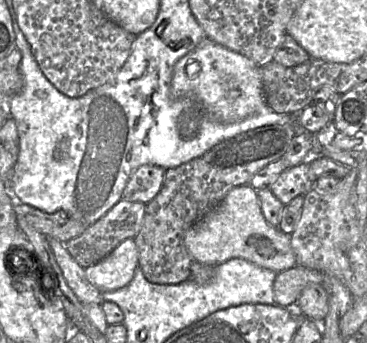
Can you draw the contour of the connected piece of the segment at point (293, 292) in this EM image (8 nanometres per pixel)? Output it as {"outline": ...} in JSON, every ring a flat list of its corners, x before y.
{"outline":[[295,265,277,273,274,281,276,305,296,308,296,303,305,287,310,284,323,284,323,273,304,266]]}

